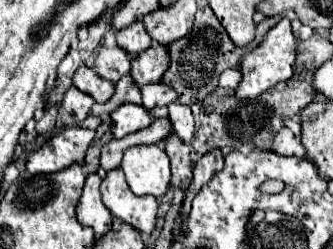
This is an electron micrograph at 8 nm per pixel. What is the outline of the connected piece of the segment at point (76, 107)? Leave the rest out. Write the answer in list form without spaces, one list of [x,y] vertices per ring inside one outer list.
[[[71,87],[65,93],[61,109],[59,109],[59,115],[57,115],[57,129],[73,127],[73,125],[81,123],[89,115],[89,109],[91,109],[93,103],[95,101],[87,93],[81,93],[79,89]]]

